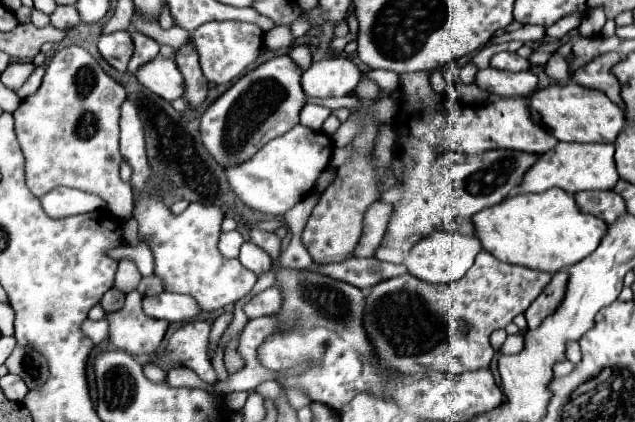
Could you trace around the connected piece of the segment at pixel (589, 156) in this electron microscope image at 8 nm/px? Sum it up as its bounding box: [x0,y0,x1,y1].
[513,142,619,194]

